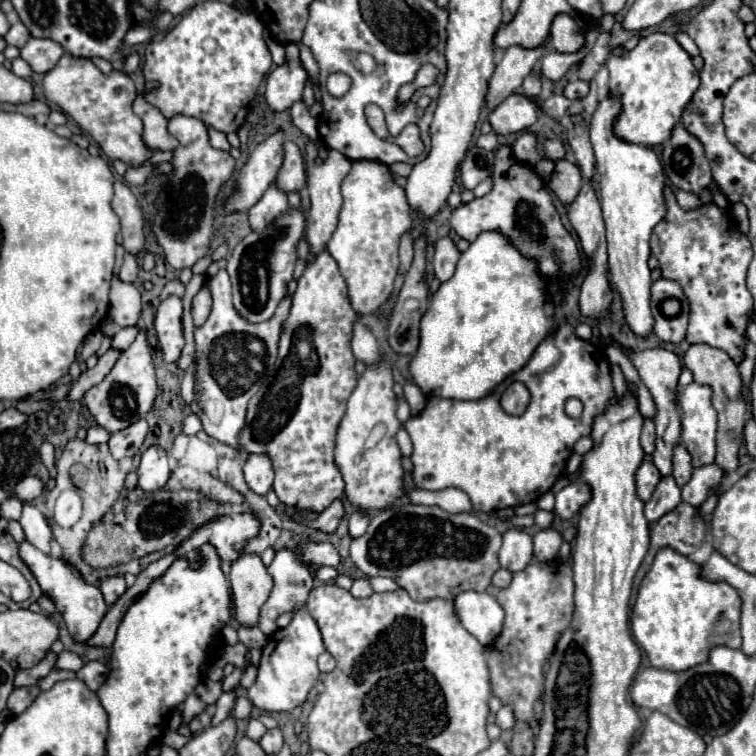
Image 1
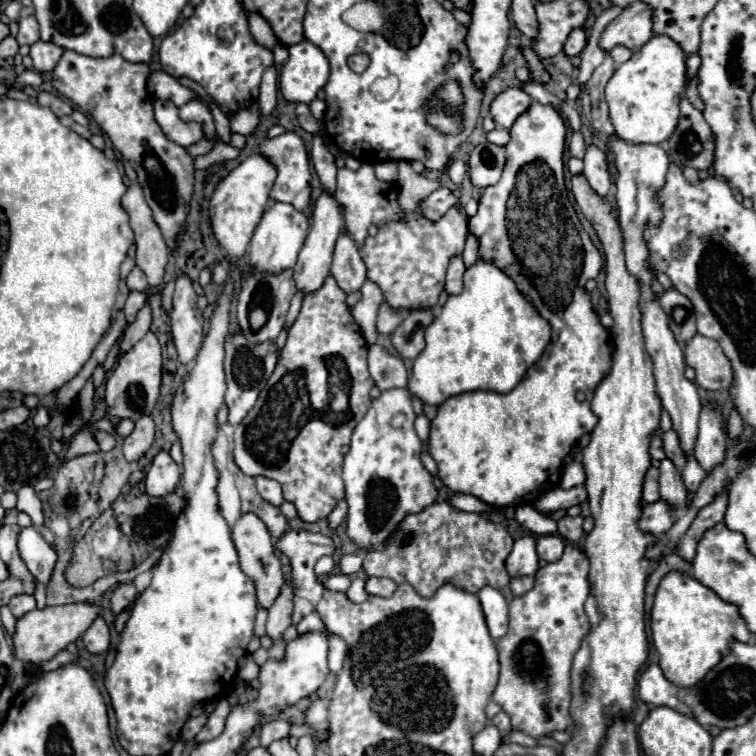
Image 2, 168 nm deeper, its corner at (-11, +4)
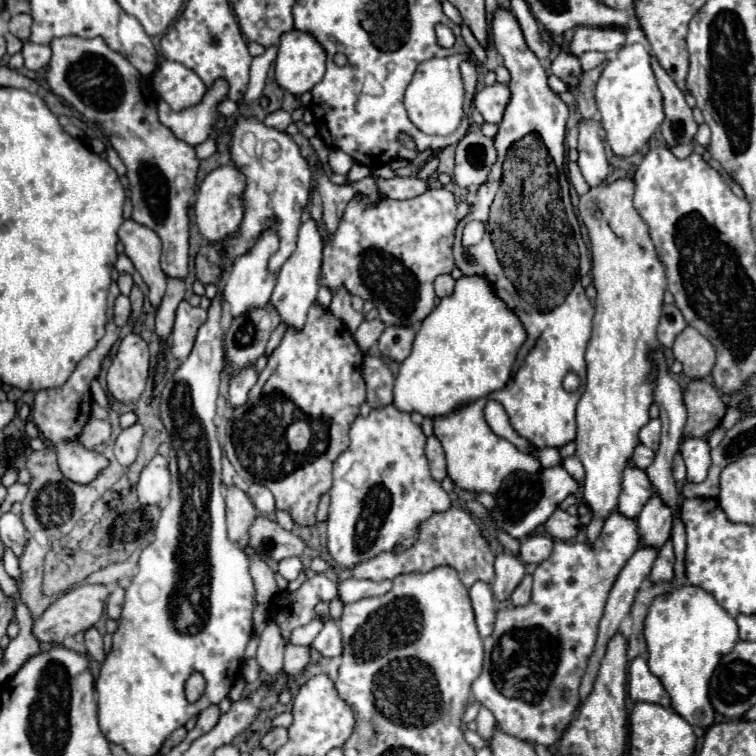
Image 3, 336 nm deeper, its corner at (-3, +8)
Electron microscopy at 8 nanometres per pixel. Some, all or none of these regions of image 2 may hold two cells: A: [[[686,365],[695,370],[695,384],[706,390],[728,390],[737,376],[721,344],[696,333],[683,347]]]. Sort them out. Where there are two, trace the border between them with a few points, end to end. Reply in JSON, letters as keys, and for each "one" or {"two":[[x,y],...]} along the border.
{"A":"one"}

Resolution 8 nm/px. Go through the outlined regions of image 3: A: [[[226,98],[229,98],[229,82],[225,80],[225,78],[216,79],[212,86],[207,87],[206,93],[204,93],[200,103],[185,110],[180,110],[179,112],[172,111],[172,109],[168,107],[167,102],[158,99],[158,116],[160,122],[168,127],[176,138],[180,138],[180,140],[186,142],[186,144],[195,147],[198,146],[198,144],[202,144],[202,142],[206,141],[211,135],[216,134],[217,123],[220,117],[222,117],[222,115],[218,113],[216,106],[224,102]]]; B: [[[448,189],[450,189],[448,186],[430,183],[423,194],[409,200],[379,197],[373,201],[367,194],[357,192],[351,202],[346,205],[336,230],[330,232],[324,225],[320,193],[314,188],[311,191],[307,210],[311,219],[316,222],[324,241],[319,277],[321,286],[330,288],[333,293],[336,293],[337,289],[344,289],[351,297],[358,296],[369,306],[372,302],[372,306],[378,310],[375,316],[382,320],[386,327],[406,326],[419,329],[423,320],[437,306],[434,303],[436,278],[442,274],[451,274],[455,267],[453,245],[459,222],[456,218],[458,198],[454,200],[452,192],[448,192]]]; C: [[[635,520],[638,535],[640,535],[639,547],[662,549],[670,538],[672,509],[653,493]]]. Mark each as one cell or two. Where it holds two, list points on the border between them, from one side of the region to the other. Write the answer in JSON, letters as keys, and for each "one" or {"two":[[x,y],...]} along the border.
{"A":"one","B":"one","C":"one"}

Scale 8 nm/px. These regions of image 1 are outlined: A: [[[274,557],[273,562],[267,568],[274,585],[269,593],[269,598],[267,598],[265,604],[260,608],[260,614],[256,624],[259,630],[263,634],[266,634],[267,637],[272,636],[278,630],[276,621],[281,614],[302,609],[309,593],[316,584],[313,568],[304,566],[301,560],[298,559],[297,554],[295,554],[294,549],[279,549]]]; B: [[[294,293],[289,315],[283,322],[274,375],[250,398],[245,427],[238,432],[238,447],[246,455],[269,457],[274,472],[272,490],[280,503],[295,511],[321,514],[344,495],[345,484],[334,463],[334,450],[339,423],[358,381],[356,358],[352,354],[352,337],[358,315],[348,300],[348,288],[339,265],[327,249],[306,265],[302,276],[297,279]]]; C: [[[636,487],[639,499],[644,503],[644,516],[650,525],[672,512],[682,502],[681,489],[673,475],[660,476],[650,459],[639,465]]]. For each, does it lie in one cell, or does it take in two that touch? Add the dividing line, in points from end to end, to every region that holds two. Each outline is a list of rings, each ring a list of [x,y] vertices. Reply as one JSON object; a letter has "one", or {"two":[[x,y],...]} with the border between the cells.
{"A":"one","B":"one","C":{"two":[[662,477],[654,487],[652,495],[643,502]]}}

